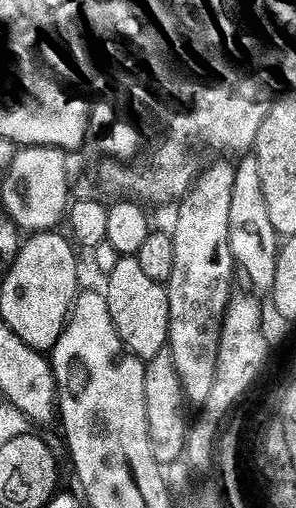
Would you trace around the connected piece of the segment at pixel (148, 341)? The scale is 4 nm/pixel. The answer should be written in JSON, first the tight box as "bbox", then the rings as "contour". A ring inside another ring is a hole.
{"bbox":[103,255,169,361],"contour":[[[123,255],[115,261],[115,267],[104,276],[103,294],[115,333],[131,353],[143,361],[148,361],[159,352],[166,350],[169,342],[169,298],[165,287],[151,281],[146,271],[139,266],[136,255]]]}

